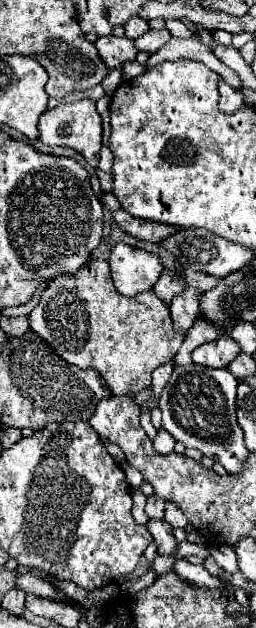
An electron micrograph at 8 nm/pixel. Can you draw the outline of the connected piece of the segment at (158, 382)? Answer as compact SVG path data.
M173 360L167 362L167 364L163 364L163 366L159 366L159 368L153 372L153 398L151 398L147 404L143 404L145 408L153 408L153 406L157 406L159 394L161 394L163 386L167 384L169 376L171 376L171 370L173 370Z

